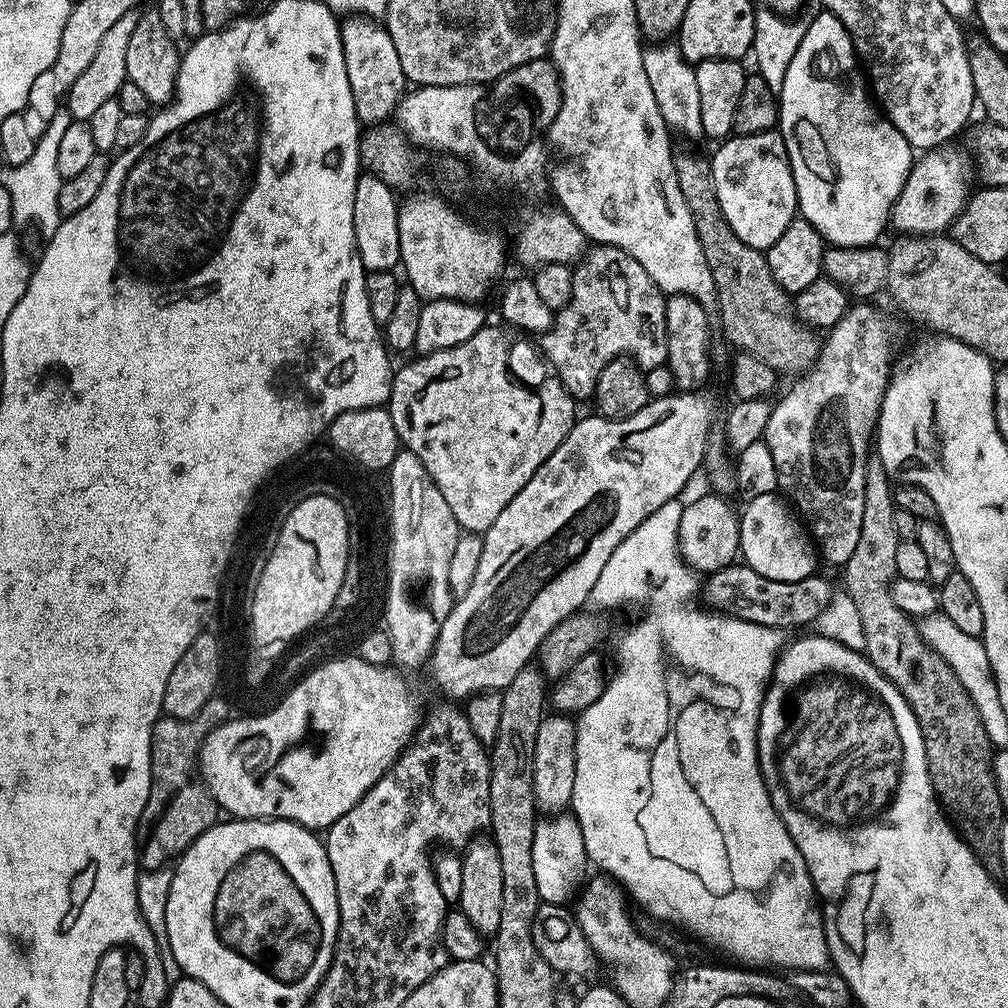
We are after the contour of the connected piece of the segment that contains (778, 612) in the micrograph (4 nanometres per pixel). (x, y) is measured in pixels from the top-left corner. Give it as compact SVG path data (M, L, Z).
M743 562L707 573L705 580L708 581L702 584L702 600L711 611L781 630L800 628L803 624L815 625L834 593L834 586L820 574L802 578L802 582L774 582L774 578L762 578L758 570Z

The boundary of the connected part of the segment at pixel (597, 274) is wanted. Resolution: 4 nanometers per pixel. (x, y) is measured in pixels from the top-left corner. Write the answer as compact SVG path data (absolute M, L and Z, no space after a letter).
M598 244L589 247L585 251L582 259L572 268L572 297L566 307L559 309L555 313L555 320L550 329L539 337L538 348L543 355L544 360L550 365L551 371L559 376L564 389L571 394L573 400L583 402L584 399L595 397L596 387L598 386L599 376L602 370L610 362L620 357L631 358L636 367L641 370L647 370L652 367L662 367L666 364L668 358L668 335L666 334L666 310L664 309L665 293L660 291L659 286L650 278L650 274L646 274L646 270L642 270L642 266L638 266L638 262L634 262L634 258L630 258L630 254L626 254L622 250L618 250L609 244Z

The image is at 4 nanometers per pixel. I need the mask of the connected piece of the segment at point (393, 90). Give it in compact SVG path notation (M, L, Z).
M352 16L341 23L340 37L343 57L346 58L346 74L350 78L350 94L354 94L356 117L364 126L387 125L387 120L395 117L406 95L402 61L398 58L398 50L387 27L374 18Z

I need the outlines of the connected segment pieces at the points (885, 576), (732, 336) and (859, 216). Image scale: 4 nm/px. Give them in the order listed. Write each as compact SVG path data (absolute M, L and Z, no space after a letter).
M869 459L863 477L864 497L862 498L862 530L858 534L858 546L854 554L842 565L844 572L843 591L854 600L861 614L862 630L865 632L863 651L875 668L900 691L902 698L914 710L914 718L918 718L918 726L922 730L922 742L926 746L926 766L930 774L932 789L936 791L936 799L940 801L952 827L964 839L966 846L982 862L982 866L993 874L1000 872L1000 855L998 854L998 837L1002 831L1002 822L1006 818L1006 806L1000 801L996 790L996 782L991 773L994 759L994 747L986 730L983 729L982 718L971 700L970 694L958 680L958 674L947 665L939 654L920 636L917 621L901 610L892 597L891 583L897 579L895 554L902 541L898 530L894 530L894 514L896 503L892 500L893 481L890 479L879 459Z
M677 151L674 156L674 170L678 178L678 190L682 190L682 198L686 198L686 210L690 210L690 218L702 246L702 254L706 254L706 266L710 266L710 274L714 274L715 311L720 312L720 328L724 331L725 338L733 344L733 349L754 354L754 358L766 362L766 366L770 366L778 374L789 372L789 377L796 378L807 372L820 356L821 337L817 329L810 328L801 321L796 315L793 297L784 292L778 282L774 282L767 255L759 248L746 246L746 242L742 242L738 234L730 230L730 222L726 222L722 206L718 202L711 159L707 155L699 156L696 152Z
M820 10L816 17L811 17L808 20L808 29L798 46L798 51L794 53L794 58L790 58L790 67L786 70L786 78L782 82L782 90L778 93L778 99L780 102L778 131L788 151L788 164L792 167L799 215L806 222L810 222L810 226L814 226L814 230L818 230L818 234L829 245L837 248L875 245L880 240L878 239L880 231L884 227L886 229L889 227L892 206L902 194L902 186L906 182L914 163L914 150L906 142L906 138L902 138L900 131L888 121L887 116L874 103L873 97L870 95L869 85L866 83L865 73L862 71L862 65L856 54L856 48L852 44L852 36L833 12Z

